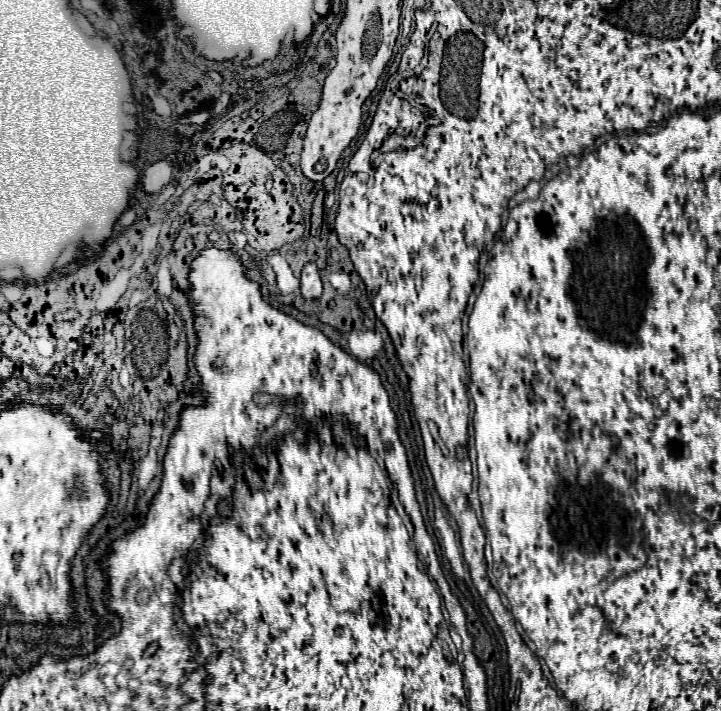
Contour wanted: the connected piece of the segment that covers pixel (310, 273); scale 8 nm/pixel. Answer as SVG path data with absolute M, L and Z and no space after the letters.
M306 263L300 277L300 289L304 299L318 299L322 295L322 279L316 263Z

